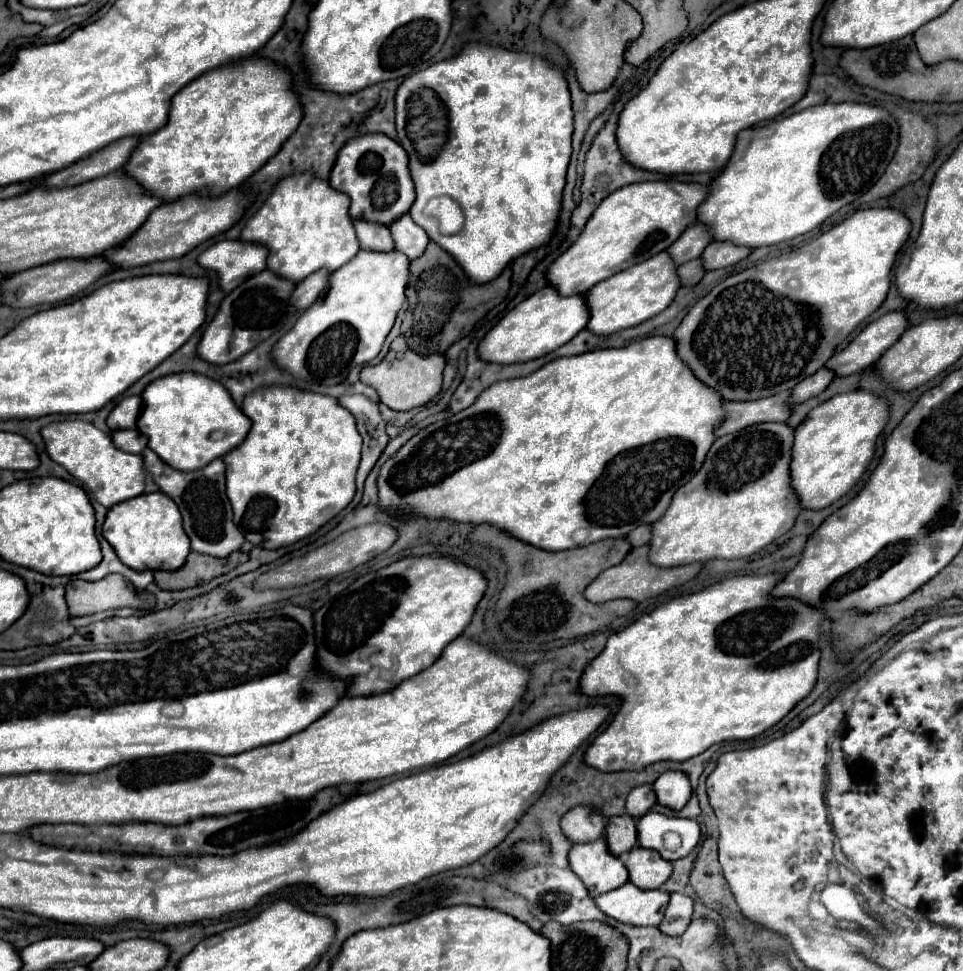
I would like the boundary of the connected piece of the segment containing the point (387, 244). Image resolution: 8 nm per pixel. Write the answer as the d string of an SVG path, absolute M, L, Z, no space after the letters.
M356 219L354 227L356 227L362 249L372 249L372 251L392 251L394 249L394 241L392 241L388 225Z

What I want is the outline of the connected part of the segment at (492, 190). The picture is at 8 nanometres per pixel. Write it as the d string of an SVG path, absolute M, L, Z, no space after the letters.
M466 43L456 57L438 61L406 77L396 91L394 103L398 141L410 157L410 173L416 185L416 201L410 215L432 241L440 243L440 247L444 247L444 251L464 267L472 281L488 283L496 279L510 261L550 241L556 229L566 169L572 153L570 141L574 113L568 81L562 69L542 55L510 51L484 43Z

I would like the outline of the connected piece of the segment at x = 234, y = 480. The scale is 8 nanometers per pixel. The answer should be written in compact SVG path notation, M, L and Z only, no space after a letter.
M264 387L264 391L256 391L256 395L248 395L248 399L244 399L242 403L242 411L246 413L246 417L250 417L252 421L252 429L248 433L248 437L244 439L244 443L240 443L240 447L232 449L228 455L224 455L224 463L226 463L226 495L232 503L234 509L234 523L238 525L238 529L244 533L246 541L250 541L252 545L264 547L264 549L278 549L284 545L292 545L312 533L316 533L324 523L328 523L330 519L334 519L354 497L356 493L356 485L354 485L354 477L356 477L356 469L360 463L360 447L362 447L362 439L360 433L356 429L356 419L352 413L348 413L344 407L340 407L338 399L328 397L328 395L320 395L320 393L312 393L312 391L302 391L296 387Z

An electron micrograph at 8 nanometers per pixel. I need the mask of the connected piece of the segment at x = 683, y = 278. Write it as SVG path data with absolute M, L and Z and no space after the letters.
M696 259L696 261L688 261L684 265L678 267L678 279L680 279L680 285L682 287L688 287L688 285L696 285L706 271L702 271L702 261Z

